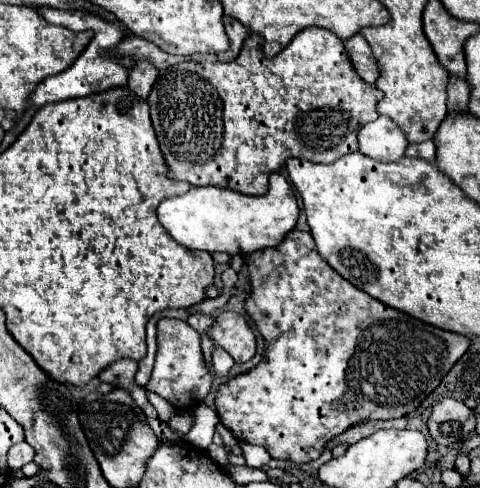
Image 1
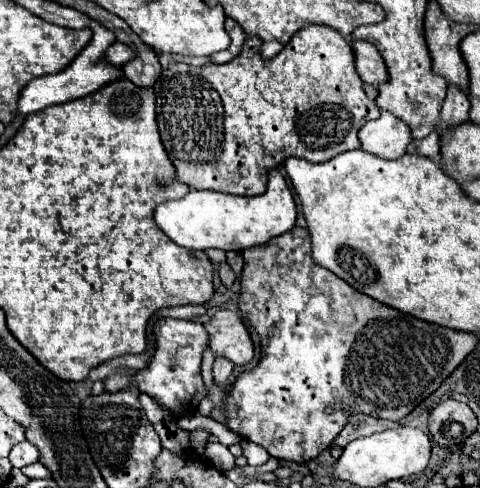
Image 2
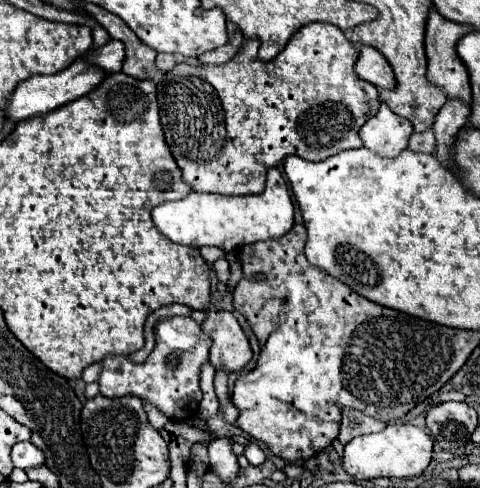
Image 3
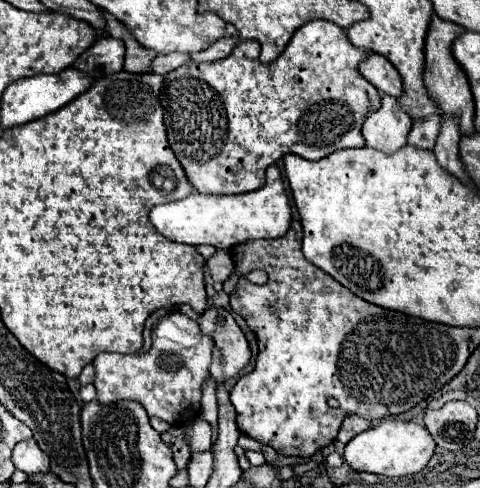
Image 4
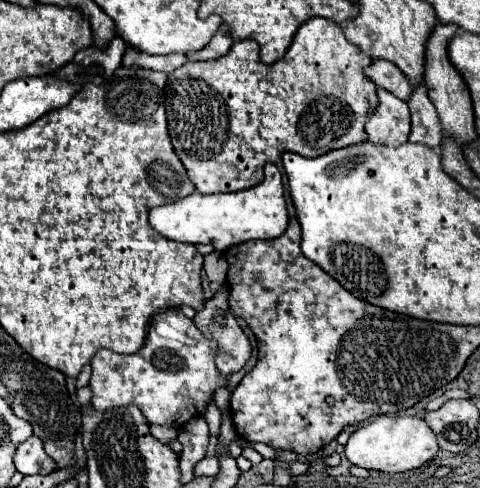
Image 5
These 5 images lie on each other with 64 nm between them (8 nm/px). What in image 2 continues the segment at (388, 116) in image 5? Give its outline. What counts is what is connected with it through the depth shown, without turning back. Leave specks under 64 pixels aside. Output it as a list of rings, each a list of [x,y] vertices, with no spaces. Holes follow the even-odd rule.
[[[382,112],[378,120],[366,122],[360,128],[358,138],[362,142],[364,152],[384,160],[394,160],[404,156],[406,146],[412,140],[410,128],[390,112]]]

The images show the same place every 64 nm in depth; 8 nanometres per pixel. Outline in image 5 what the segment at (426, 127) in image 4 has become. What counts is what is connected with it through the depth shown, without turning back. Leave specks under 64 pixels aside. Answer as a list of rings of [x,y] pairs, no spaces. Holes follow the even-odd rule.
[[[424,84],[414,90],[414,94],[408,100],[408,106],[412,112],[412,132],[408,140],[426,144],[430,148],[438,148],[442,142],[440,118],[436,116],[436,108],[432,106]]]

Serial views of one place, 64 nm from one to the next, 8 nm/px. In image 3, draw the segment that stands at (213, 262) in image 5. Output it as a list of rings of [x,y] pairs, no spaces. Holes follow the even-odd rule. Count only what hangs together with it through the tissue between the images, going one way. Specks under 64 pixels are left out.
[[[220,258],[220,260],[216,260],[216,262],[214,262],[214,270],[216,270],[216,276],[218,276],[218,280],[226,284],[226,282],[228,282],[228,278],[230,278],[230,266],[228,266],[226,258]]]

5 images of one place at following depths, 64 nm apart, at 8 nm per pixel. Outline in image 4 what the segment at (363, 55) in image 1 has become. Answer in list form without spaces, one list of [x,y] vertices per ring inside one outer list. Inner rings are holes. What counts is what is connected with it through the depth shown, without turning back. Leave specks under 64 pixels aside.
[[[366,52],[366,58],[360,62],[358,72],[374,84],[380,92],[388,92],[392,96],[402,94],[402,80],[398,70],[380,54],[376,52]]]

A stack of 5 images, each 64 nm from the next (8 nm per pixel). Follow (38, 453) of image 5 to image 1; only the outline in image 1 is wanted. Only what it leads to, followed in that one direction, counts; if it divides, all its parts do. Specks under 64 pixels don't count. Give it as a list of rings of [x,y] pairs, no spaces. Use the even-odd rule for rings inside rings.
[[[20,442],[20,444],[14,444],[10,450],[8,450],[8,466],[12,470],[20,470],[26,462],[32,462],[34,460],[34,448],[28,444],[28,442]]]

